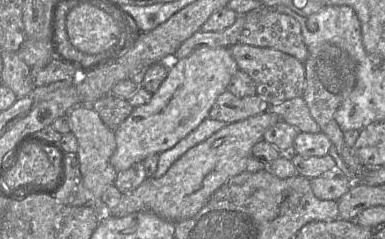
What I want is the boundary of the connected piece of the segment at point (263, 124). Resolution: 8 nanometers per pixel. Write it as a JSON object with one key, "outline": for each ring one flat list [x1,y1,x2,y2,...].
{"outline":[[266,111,242,121,227,123,208,139,190,148,162,177,146,178,136,189,122,193,119,203,107,208,107,212,114,217,124,217,146,211,175,223,192,218,227,180,246,171,247,158,252,155,253,146,264,140,266,130,279,121,283,120,278,115]]}

